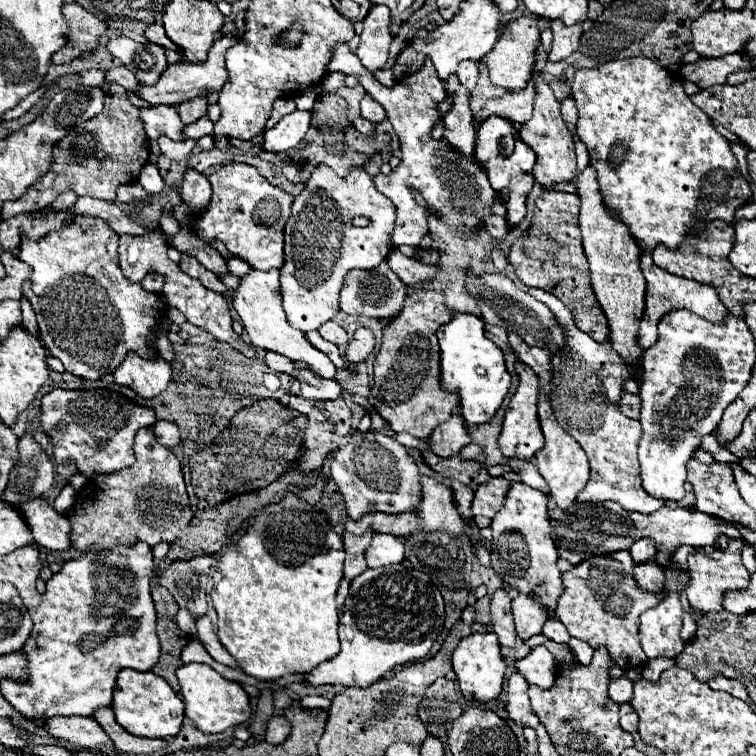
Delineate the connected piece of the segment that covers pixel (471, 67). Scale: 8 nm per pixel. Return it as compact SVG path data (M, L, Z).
M462 61L462 65L458 65L458 79L462 85L466 85L468 89L474 89L478 75L480 75L480 61Z

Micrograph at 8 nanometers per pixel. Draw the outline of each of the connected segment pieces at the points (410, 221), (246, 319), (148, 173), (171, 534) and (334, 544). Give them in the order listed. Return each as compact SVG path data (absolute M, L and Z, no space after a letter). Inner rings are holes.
M346 43L346 45L334 45L334 57L330 57L330 65L326 65L326 73L332 73L332 71L354 75L358 83L378 103L384 105L386 115L392 121L396 135L400 137L400 151L402 151L400 165L392 171L392 175L378 173L374 177L376 189L384 193L386 197L390 197L398 209L396 227L392 233L394 247L398 245L418 247L424 235L430 233L428 217L436 217L446 227L454 229L456 233L464 237L476 237L476 233L484 229L484 219L492 215L492 205L500 201L500 197L498 193L494 193L494 187L490 185L486 177L486 171L472 155L458 153L458 149L450 149L450 143L446 143L446 139L432 137L432 129L442 119L438 105L446 99L444 81L438 77L432 61L427 57L424 67L418 73L404 77L392 89L388 89L374 77L372 71L368 71L358 61L356 53L352 53L350 45ZM414 189L422 195L424 201L430 201L436 213L416 203Z
M270 269L270 271L252 271L250 275L242 277L240 287L232 293L234 295L234 309L238 311L242 325L246 329L246 333L250 335L250 341L254 347L260 349L268 349L274 353L280 353L288 359L302 361L306 363L306 367L314 373L318 373L324 379L336 379L336 367L334 363L328 359L326 353L318 351L302 331L290 327L290 323L286 321L284 309L282 309L282 299L278 293L278 277L280 277L280 269Z
M148 163L148 165L142 169L138 181L140 181L140 185L142 185L146 191L150 191L150 193L160 193L160 191L164 189L164 179L162 179L160 169L158 169L156 163Z
M152 429L136 433L134 451L136 463L132 467L108 477L96 477L76 495L76 501L68 511L74 549L82 553L100 553L114 549L114 545L134 547L138 541L144 541L150 547L162 541L174 543L178 533L192 521L194 511L190 509L178 457L156 441Z
M290 493L282 501L270 503L250 521L246 535L220 557L210 595L218 613L218 639L246 675L260 681L276 681L284 675L306 675L340 651L334 593L342 581L342 569L342 537L318 507L308 505L296 495Z

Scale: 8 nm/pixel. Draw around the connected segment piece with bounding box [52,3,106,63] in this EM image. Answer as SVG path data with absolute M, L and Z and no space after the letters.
M78 3L64 5L62 13L70 31L66 37L66 45L52 55L52 63L66 63L82 55L84 51L94 51L98 37L106 31L106 23L88 13Z

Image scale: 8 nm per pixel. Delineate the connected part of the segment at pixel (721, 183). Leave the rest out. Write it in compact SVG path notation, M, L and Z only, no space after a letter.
M634 57L634 59L622 59L622 61L608 61L596 69L582 69L574 77L572 95L574 95L576 107L578 107L578 135L590 149L590 165L594 165L598 171L598 181L600 181L600 191L602 191L604 203L612 215L620 217L630 227L630 233L634 235L638 245L642 245L644 249L654 249L658 243L664 243L666 247L676 249L682 243L682 237L692 229L702 231L706 227L706 223L710 223L714 219L722 219L726 223L732 223L734 211L750 199L750 195L752 195L750 183L742 177L742 173L738 169L738 161L730 149L730 141L724 135L720 135L714 129L710 117L706 117L706 113L702 113L690 101L690 97L686 97L682 87L682 79L678 75L672 75L668 69L660 67L652 59Z

